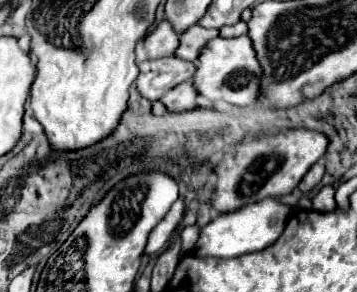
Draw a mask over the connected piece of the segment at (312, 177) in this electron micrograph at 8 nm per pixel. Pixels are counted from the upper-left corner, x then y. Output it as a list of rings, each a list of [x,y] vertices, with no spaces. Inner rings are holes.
[[[323,161],[321,163],[315,163],[309,171],[307,171],[307,175],[301,179],[301,183],[299,183],[299,189],[307,195],[319,181],[321,181],[321,177],[323,177],[323,173],[325,173],[325,165],[323,165]]]

